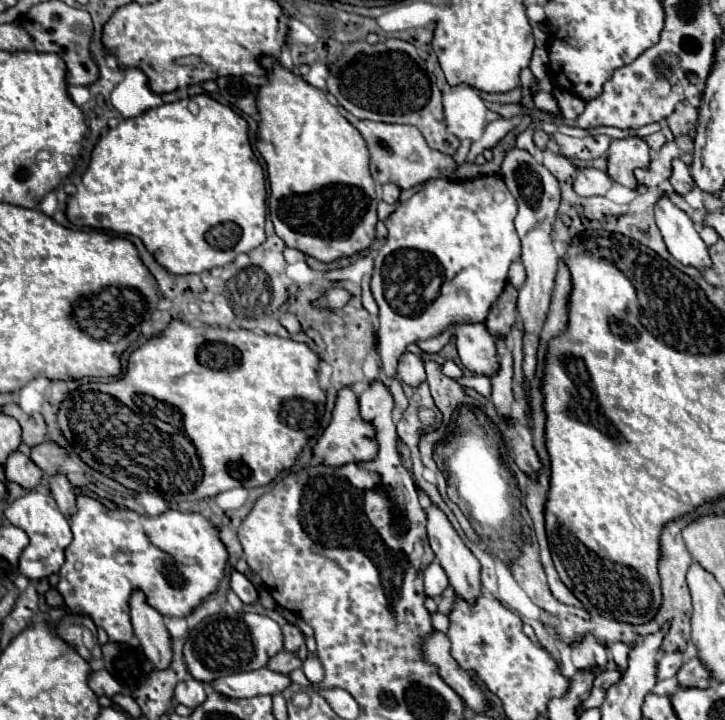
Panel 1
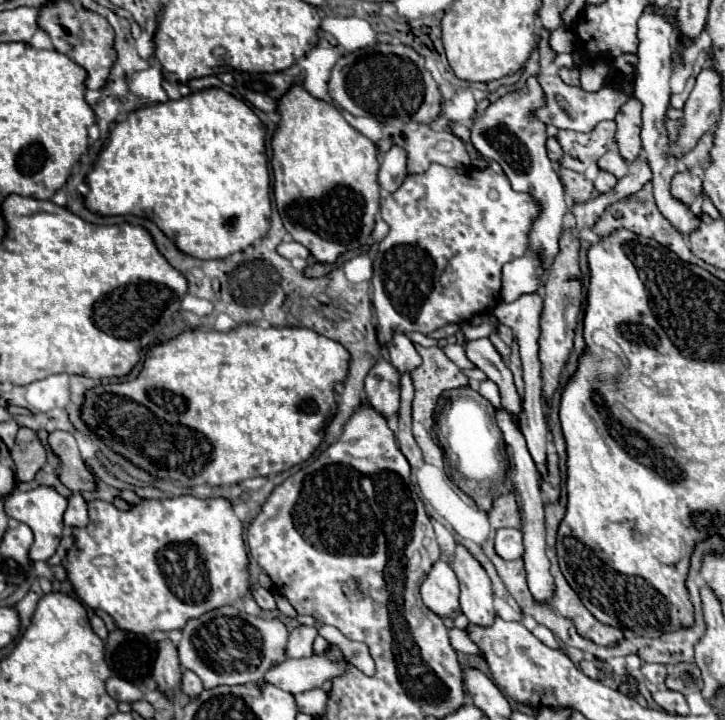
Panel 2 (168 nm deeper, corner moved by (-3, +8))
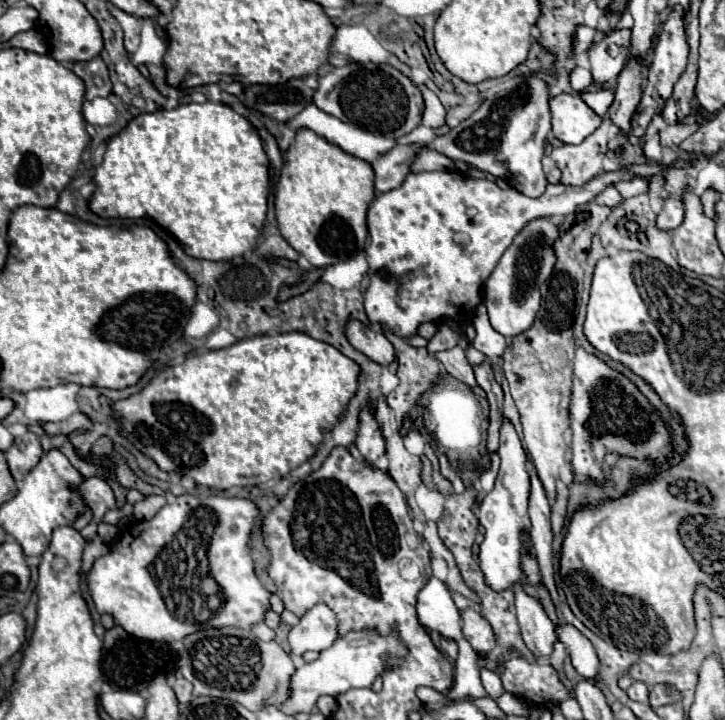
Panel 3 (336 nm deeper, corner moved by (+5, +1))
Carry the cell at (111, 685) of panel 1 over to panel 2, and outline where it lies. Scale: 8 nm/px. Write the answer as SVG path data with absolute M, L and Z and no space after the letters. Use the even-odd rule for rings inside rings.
M110 677L110 679L106 681L106 691L108 691L108 695L110 695L112 699L116 699L116 701L134 703L134 701L142 699L142 691L140 691L136 685L132 685L132 683L128 683L128 681L120 679L120 677Z

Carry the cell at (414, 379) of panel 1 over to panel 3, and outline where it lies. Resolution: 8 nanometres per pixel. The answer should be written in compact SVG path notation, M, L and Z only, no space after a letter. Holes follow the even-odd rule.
M348 320L344 332L350 344L362 354L366 354L370 360L382 366L388 366L394 360L394 346L388 342L388 338L382 332L370 330L360 320Z

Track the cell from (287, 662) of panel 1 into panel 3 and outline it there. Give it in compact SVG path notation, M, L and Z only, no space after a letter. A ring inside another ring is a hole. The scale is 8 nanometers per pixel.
M316 604L310 608L300 622L290 630L288 642L292 654L302 656L306 650L324 650L338 638L338 618L326 604Z

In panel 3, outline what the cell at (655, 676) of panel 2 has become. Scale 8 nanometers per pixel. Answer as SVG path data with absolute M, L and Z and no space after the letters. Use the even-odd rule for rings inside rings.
M634 682L628 690L626 690L628 698L634 700L634 702L642 702L642 704L648 704L648 686L642 684L642 682Z

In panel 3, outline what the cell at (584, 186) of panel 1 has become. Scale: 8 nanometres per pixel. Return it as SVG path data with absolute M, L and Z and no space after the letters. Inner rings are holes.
M608 186L598 198L596 198L596 202L600 204L600 206L610 206L610 208L616 208L616 206L620 206L622 204L622 196L620 196L620 192L614 188L614 186Z

